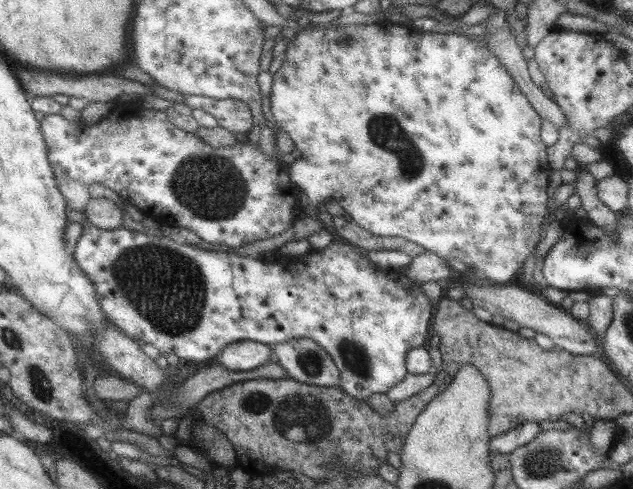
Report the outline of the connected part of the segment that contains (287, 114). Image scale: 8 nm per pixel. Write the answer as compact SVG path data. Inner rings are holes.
M386 19L383 22L375 22L367 25L358 24L357 26L354 24L344 24L343 26L324 26L324 28L322 28L321 26L312 27L312 25L313 24L310 23L308 26L304 27L301 32L295 33L295 37L290 40L287 48L283 51L284 58L280 68L271 76L272 84L269 97L271 115L273 115L277 126L279 126L282 131L285 131L294 143L295 160L292 163L287 164L287 171L291 182L297 186L298 190L301 190L303 194L306 194L307 200L309 200L307 205L302 206L302 208L305 209L305 212L307 212L307 215L309 214L308 216L313 216L313 214L317 214L317 206L319 206L319 204L325 204L325 202L327 202L327 197L329 196L332 200L331 202L334 201L343 208L344 212L350 216L351 221L359 225L361 228L371 232L371 234L375 234L375 236L388 236L404 239L408 242L417 244L419 247L423 248L424 251L436 253L436 255L440 256L442 259L449 260L450 258L455 258L460 260L469 268L478 268L482 270L482 278L487 283L505 285L505 282L509 282L511 276L519 270L521 264L523 266L523 262L527 259L527 255L535 249L535 246L540 241L541 221L543 220L543 215L547 210L547 200L549 200L546 189L549 181L548 175L551 169L547 160L547 146L541 138L539 138L541 120L533 111L533 108L529 105L529 102L525 99L521 90L519 90L519 86L517 86L513 78L511 78L511 74L503 68L503 65L489 49L481 47L475 40L470 40L464 35L423 32L409 26L408 24L397 25ZM381 118L385 118L383 124L389 124L387 128L403 128L403 130L381 130Z

